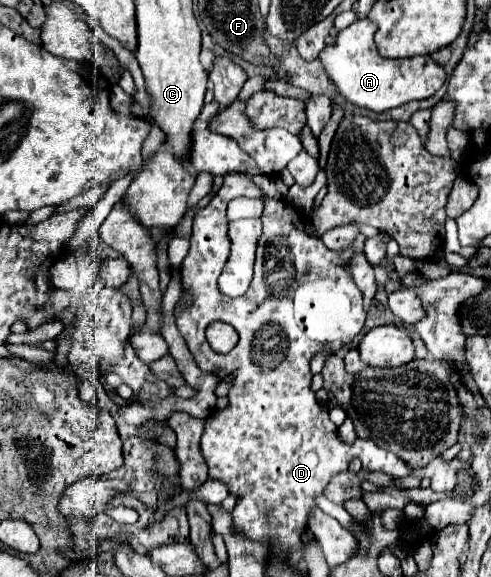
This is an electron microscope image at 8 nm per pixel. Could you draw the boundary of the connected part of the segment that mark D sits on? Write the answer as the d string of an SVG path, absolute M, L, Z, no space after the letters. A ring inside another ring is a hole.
M237 172L225 174L223 186L219 188L217 196L193 220L191 248L181 264L183 284L193 296L193 306L187 310L175 310L177 328L185 338L187 348L193 354L197 366L203 370L211 370L221 380L233 376L233 386L229 388L227 394L229 408L215 410L205 420L205 432L201 436L201 454L209 466L209 478L223 480L229 486L229 492L239 496L231 512L235 526L241 528L241 532L247 538L267 544L277 554L297 548L297 544L301 542L301 532L307 526L307 514L311 508L315 508L315 496L323 494L325 486L335 474L347 470L351 458L359 458L367 470L383 470L399 478L409 474L419 478L431 478L431 488L435 492L457 488L459 470L467 470L469 482L475 484L475 472L469 470L471 466L467 462L459 462L459 460L443 462L441 458L435 458L425 470L411 470L393 452L381 450L371 440L355 440L355 444L351 446L345 446L341 442L337 434L337 426L329 420L327 408L323 408L317 402L315 392L311 390L313 374L309 370L309 362L315 354L327 348L327 342L345 342L347 346L363 330L365 312L363 312L361 292L357 290L347 266L355 256L363 254L363 244L367 236L359 234L349 248L333 252L323 246L321 238L315 238L305 232L305 214L295 210L297 208L291 206L287 200L267 198L263 190L255 186L245 174L237 174ZM239 196L263 198L263 214L261 214L263 232L255 252L255 274L249 290L239 298L229 298L221 294L221 290L217 288L217 278L223 272L223 266L231 250L231 242L227 236L229 222L225 210L227 204ZM215 320L231 324L239 334L239 342L227 354L215 352L205 340L205 330Z

